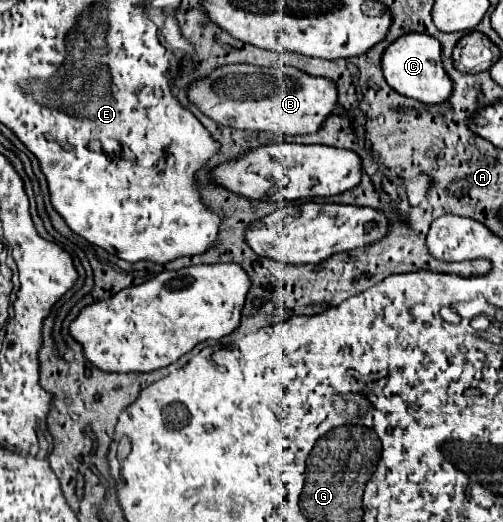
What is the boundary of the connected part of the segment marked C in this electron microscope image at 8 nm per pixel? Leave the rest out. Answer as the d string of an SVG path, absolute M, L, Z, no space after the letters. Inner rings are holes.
M407 33L397 37L381 57L385 81L401 95L423 103L441 103L451 95L451 79L441 65L441 43L425 33Z

